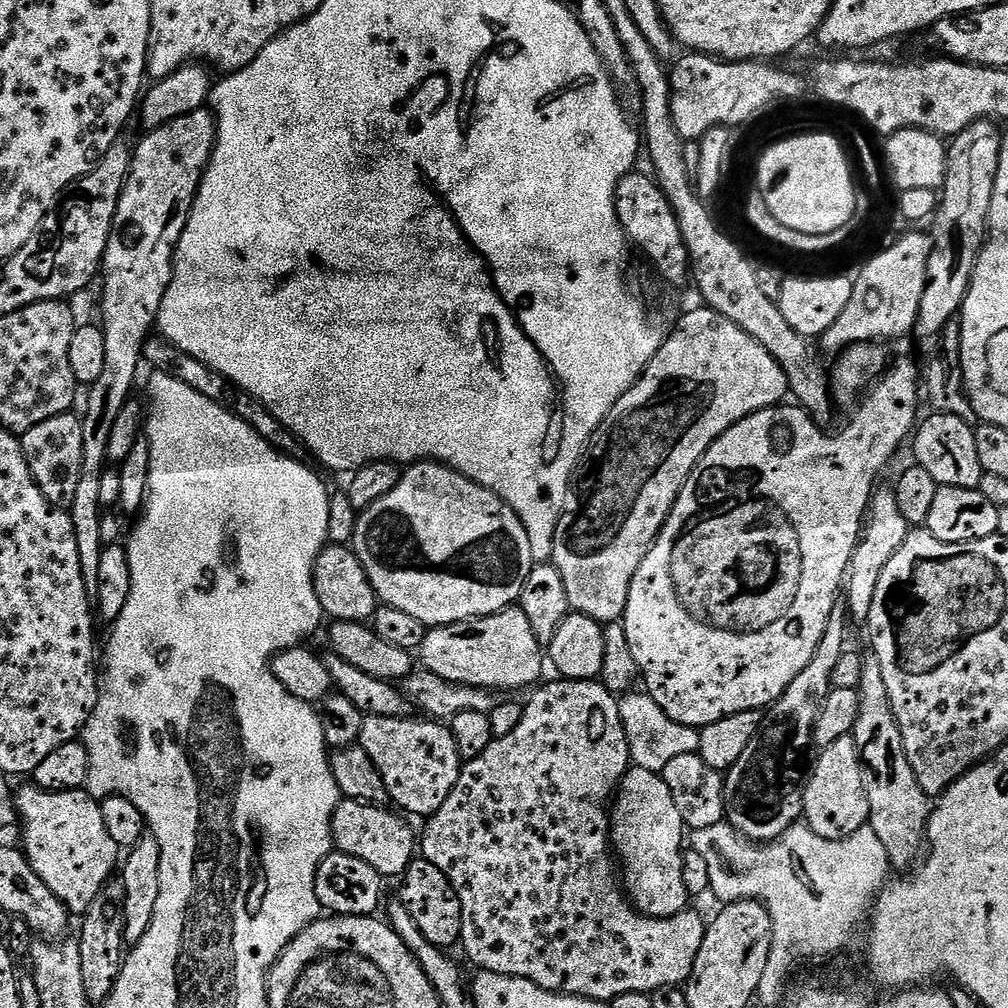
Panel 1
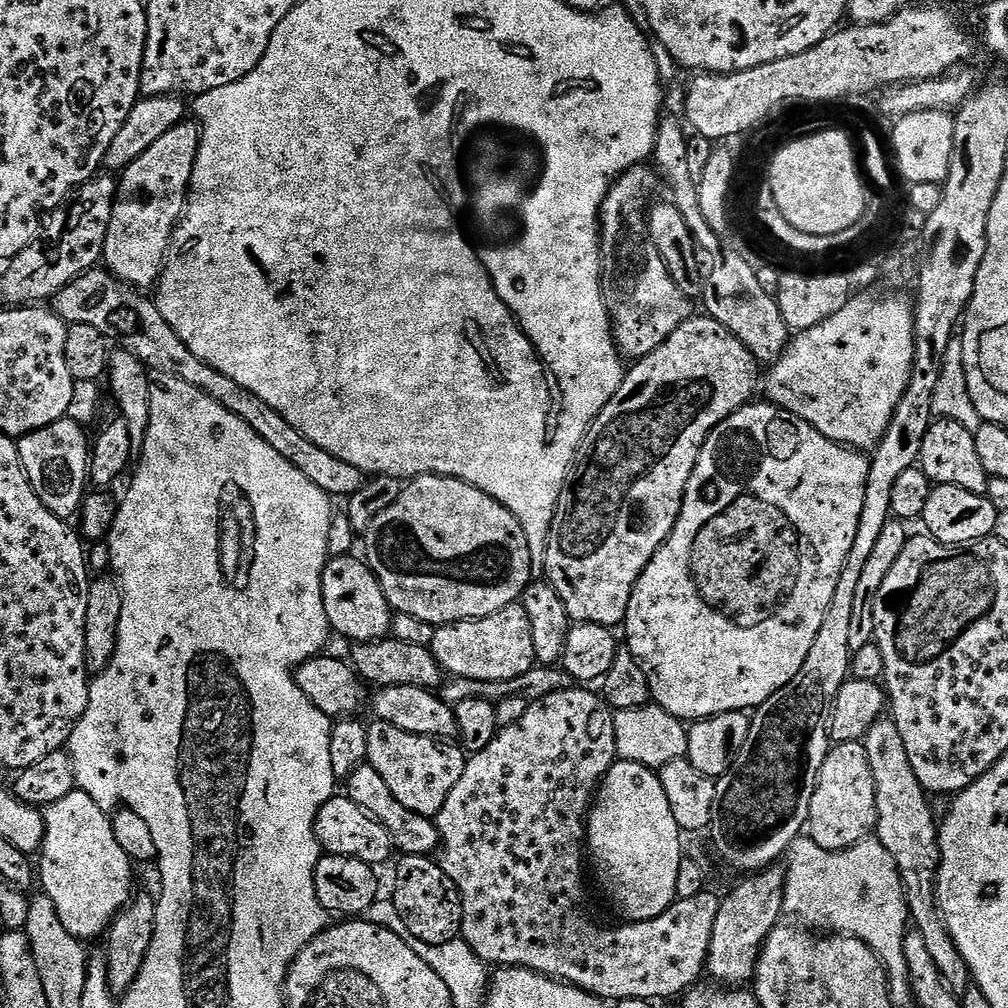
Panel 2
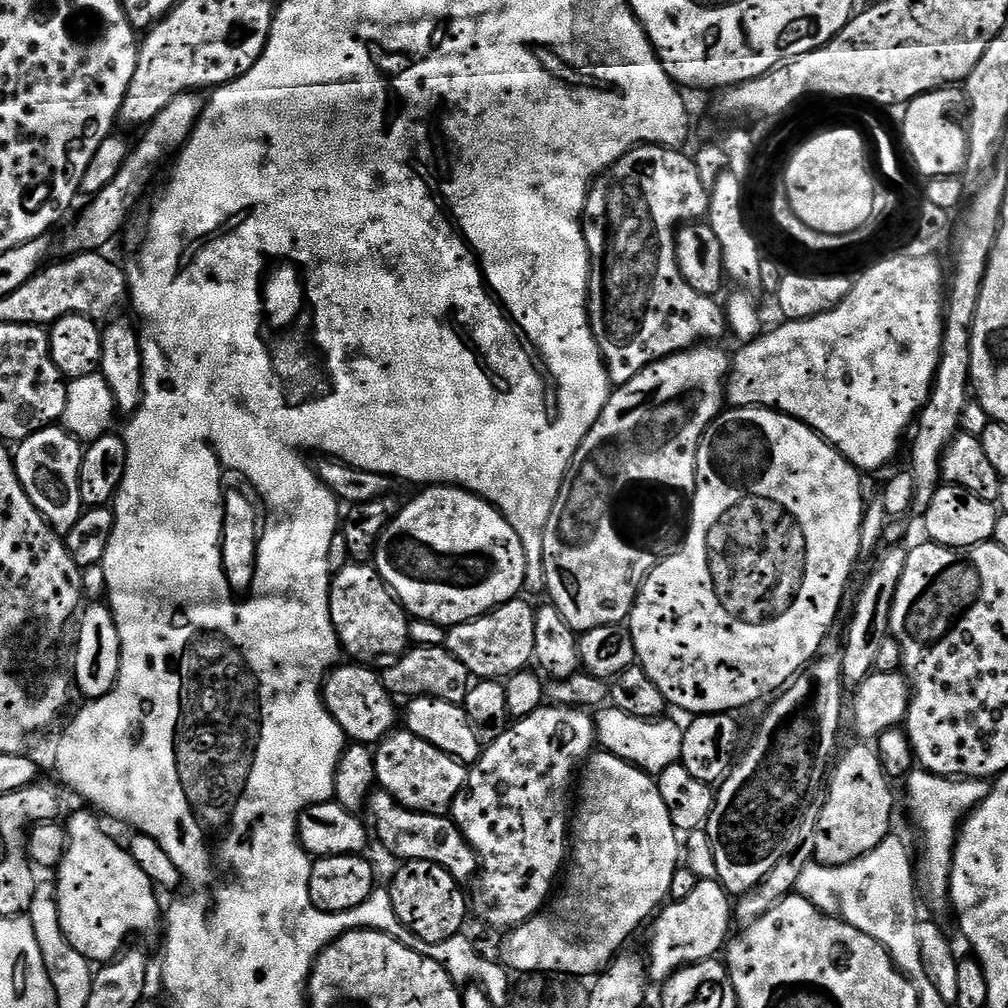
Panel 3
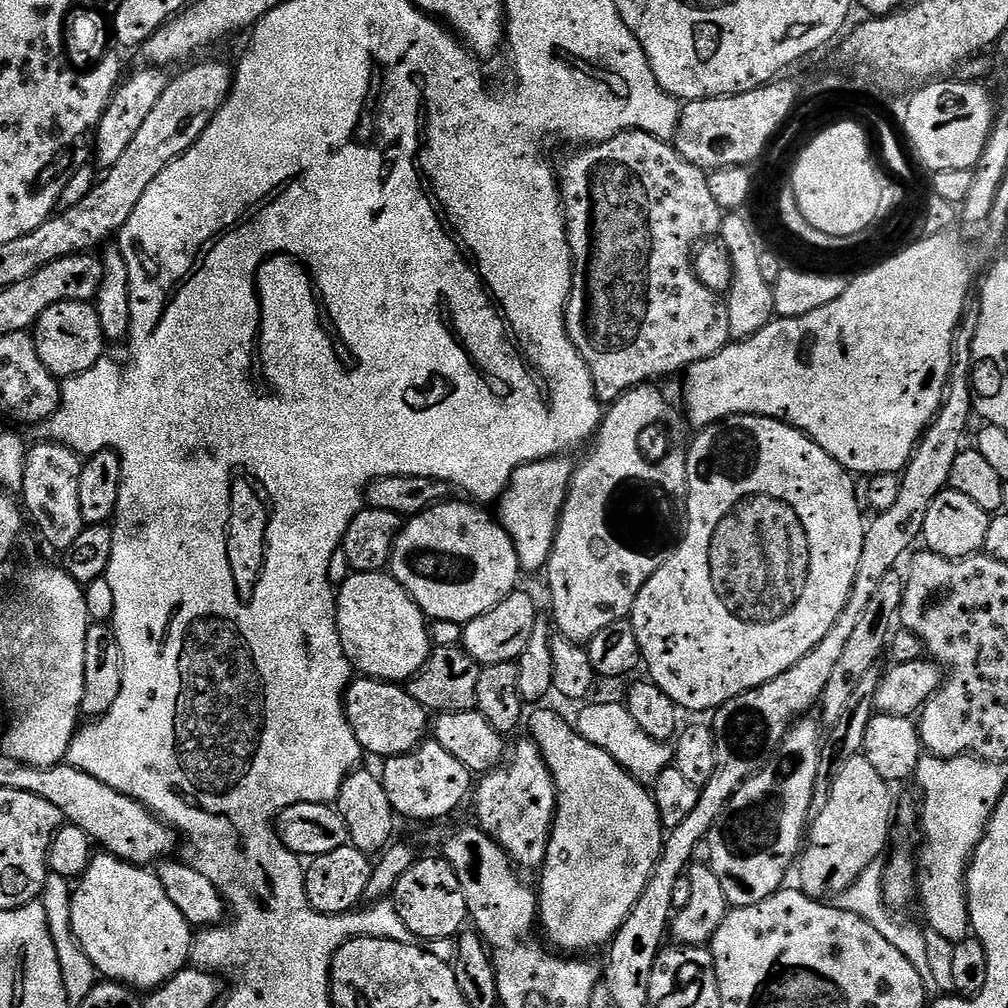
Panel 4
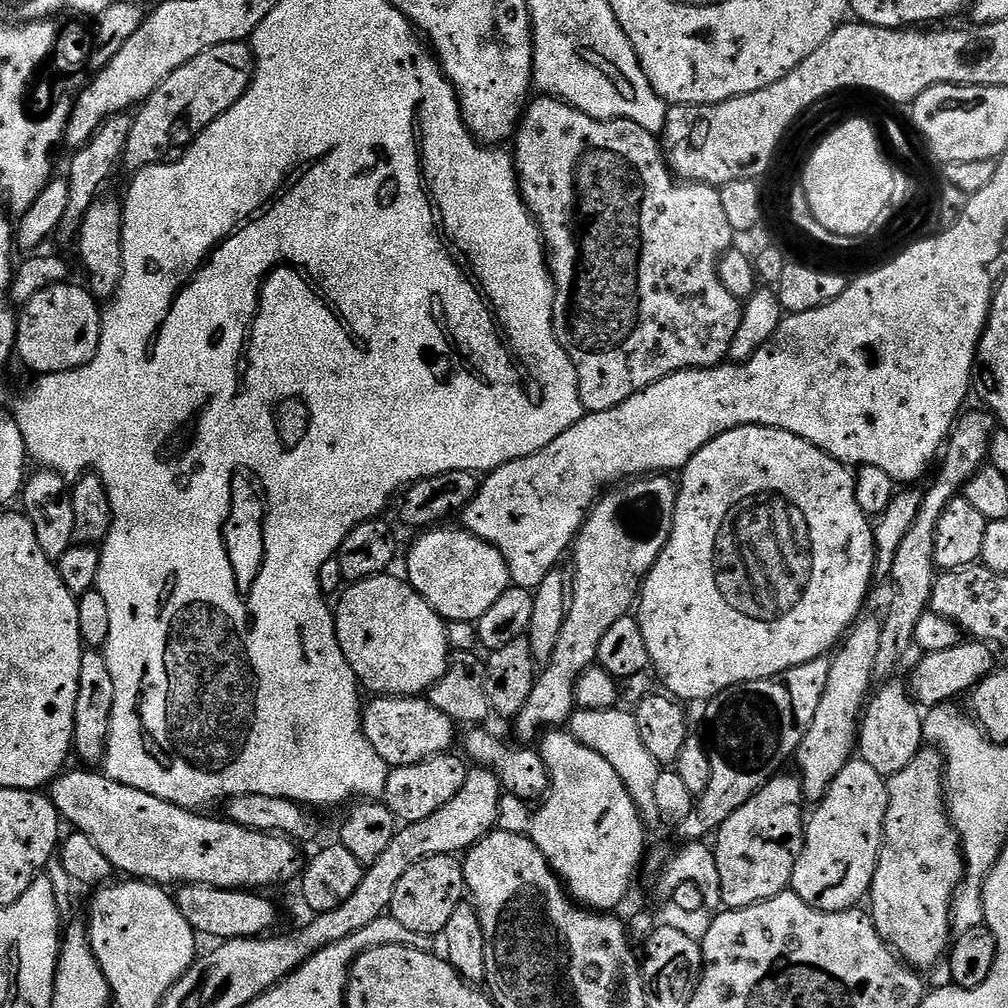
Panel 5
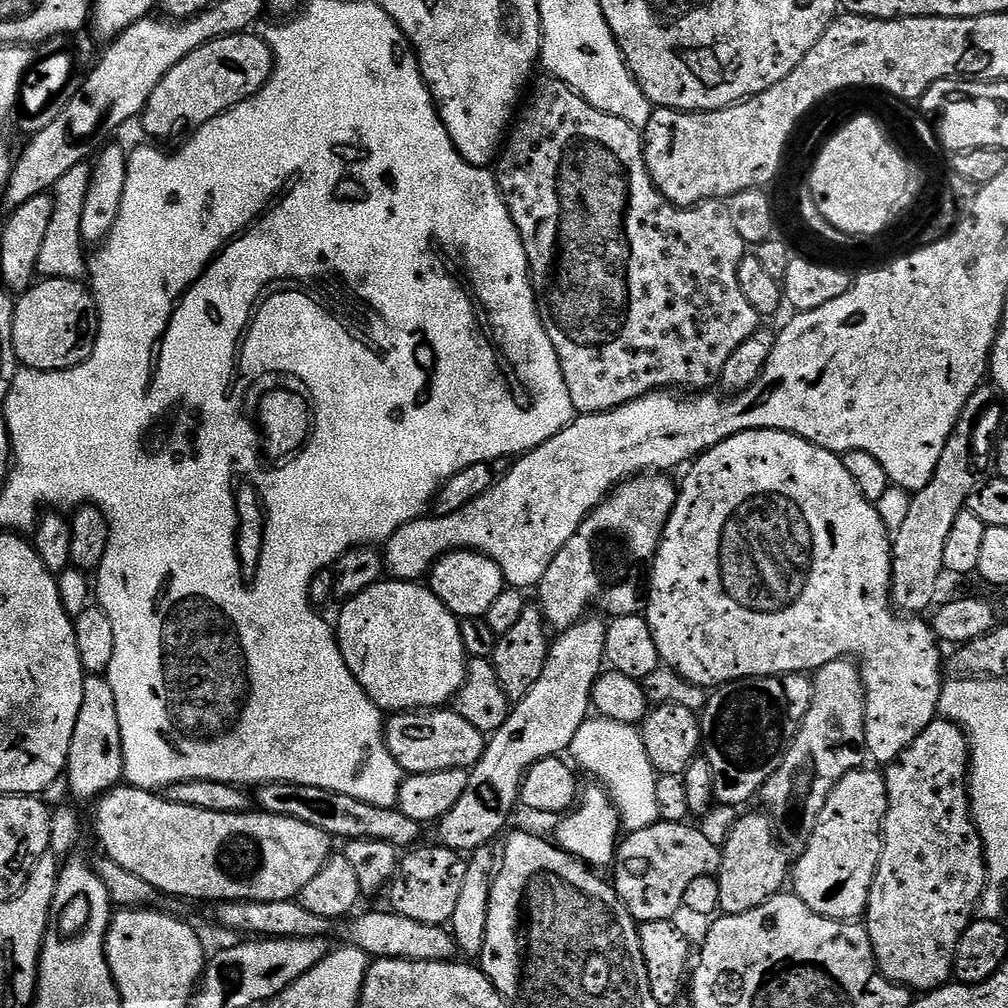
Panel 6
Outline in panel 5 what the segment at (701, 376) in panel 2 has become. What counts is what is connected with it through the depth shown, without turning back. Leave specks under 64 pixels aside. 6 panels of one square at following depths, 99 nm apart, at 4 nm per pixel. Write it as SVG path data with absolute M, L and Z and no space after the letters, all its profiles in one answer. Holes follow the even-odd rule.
M645 474L639 478L632 478L609 487L592 505L592 511L588 513L588 519L584 521L570 549L572 568L576 573L570 576L570 599L560 633L556 635L554 654L551 661L543 665L542 671L537 675L534 690L530 690L526 706L522 706L520 715L514 721L516 736L520 739L517 741L535 741L549 726L564 726L572 719L576 708L574 690L578 678L586 669L596 664L602 634L606 634L606 630L610 630L610 626L614 626L618 618L627 616L633 611L642 587L642 578L648 575L654 562L658 562L670 538L674 526L678 488L673 481L671 484L668 480L671 479L664 474Z

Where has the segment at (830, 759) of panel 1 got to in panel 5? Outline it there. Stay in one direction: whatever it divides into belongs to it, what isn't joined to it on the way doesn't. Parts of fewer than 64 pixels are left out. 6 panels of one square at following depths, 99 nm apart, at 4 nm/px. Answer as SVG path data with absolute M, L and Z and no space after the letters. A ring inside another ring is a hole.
M853 758L848 761L848 765L838 774L838 778L834 778L834 782L830 786L830 790L824 795L823 800L815 805L816 813L809 815L806 820L804 830L804 848L799 852L794 866L794 874L792 875L791 891L798 894L798 898L802 898L802 902L806 902L810 906L814 906L823 912L844 912L848 908L857 907L861 902L860 899L869 895L872 887L872 879L874 878L874 870L876 863L880 857L880 843L884 841L884 819L886 818L886 810L888 809L888 782L885 777L878 774L878 770L874 770L874 766L870 766L864 760Z

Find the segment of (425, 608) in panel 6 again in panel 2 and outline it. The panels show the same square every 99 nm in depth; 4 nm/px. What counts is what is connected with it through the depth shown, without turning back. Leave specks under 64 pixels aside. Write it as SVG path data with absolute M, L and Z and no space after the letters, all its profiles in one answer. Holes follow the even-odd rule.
M352 554L333 556L325 563L322 574L322 602L326 606L328 627L335 635L337 632L338 635L345 636L348 642L369 644L371 640L385 639L391 633L394 610L388 605L386 594L378 582L378 578L372 573L372 569L363 559L355 560L354 557L355 555Z

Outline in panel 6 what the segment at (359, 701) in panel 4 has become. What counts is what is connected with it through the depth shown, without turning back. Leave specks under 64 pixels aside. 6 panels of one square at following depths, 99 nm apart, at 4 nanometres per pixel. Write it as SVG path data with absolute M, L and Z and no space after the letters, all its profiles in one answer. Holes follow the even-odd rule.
M417 710L389 715L384 726L384 741L400 769L417 776L451 768L475 768L484 753L486 736L455 710Z

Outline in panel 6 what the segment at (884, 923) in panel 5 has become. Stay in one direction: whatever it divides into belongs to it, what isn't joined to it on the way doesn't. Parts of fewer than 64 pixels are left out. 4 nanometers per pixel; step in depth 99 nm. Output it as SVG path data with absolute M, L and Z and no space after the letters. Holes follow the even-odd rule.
M937 718L883 773L888 809L884 815L880 864L868 895L866 927L881 974L916 994L927 994L949 983L956 947L977 915L980 895L988 881L984 844L970 815L969 771L968 737L954 722Z

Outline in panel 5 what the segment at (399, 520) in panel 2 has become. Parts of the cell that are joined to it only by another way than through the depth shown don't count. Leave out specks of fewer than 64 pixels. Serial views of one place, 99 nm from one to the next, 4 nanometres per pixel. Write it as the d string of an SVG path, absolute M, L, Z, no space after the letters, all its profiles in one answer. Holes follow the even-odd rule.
M436 526L417 535L420 537L408 552L406 579L444 621L478 621L512 584L506 558L502 558L499 550L490 546L490 542L482 542L482 538L468 532L463 526L444 527L448 526Z

